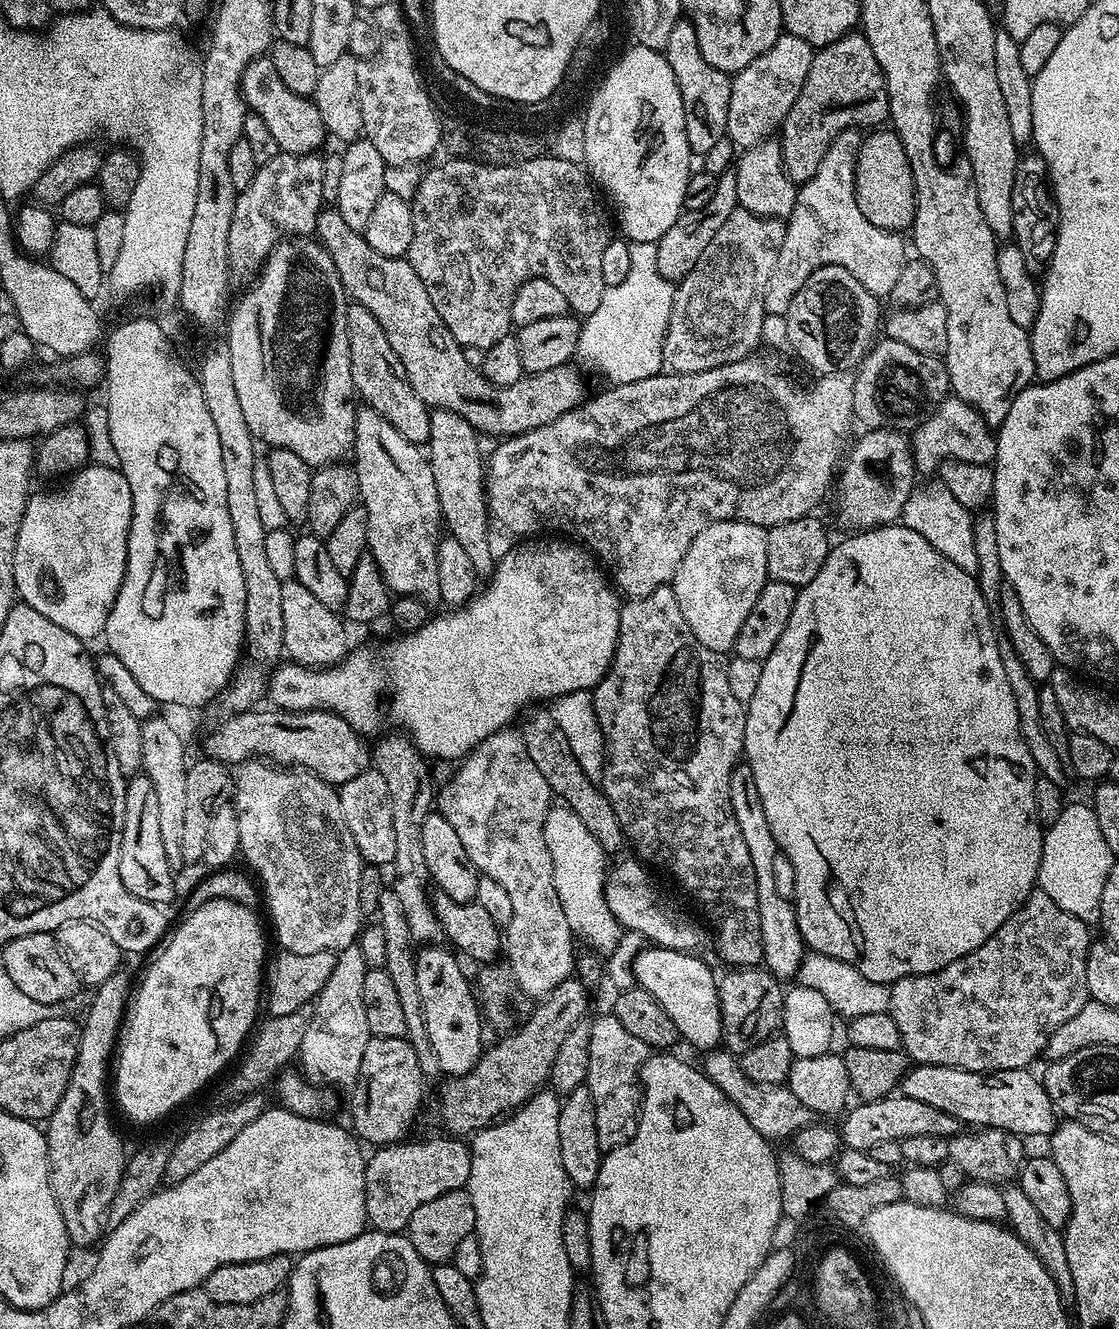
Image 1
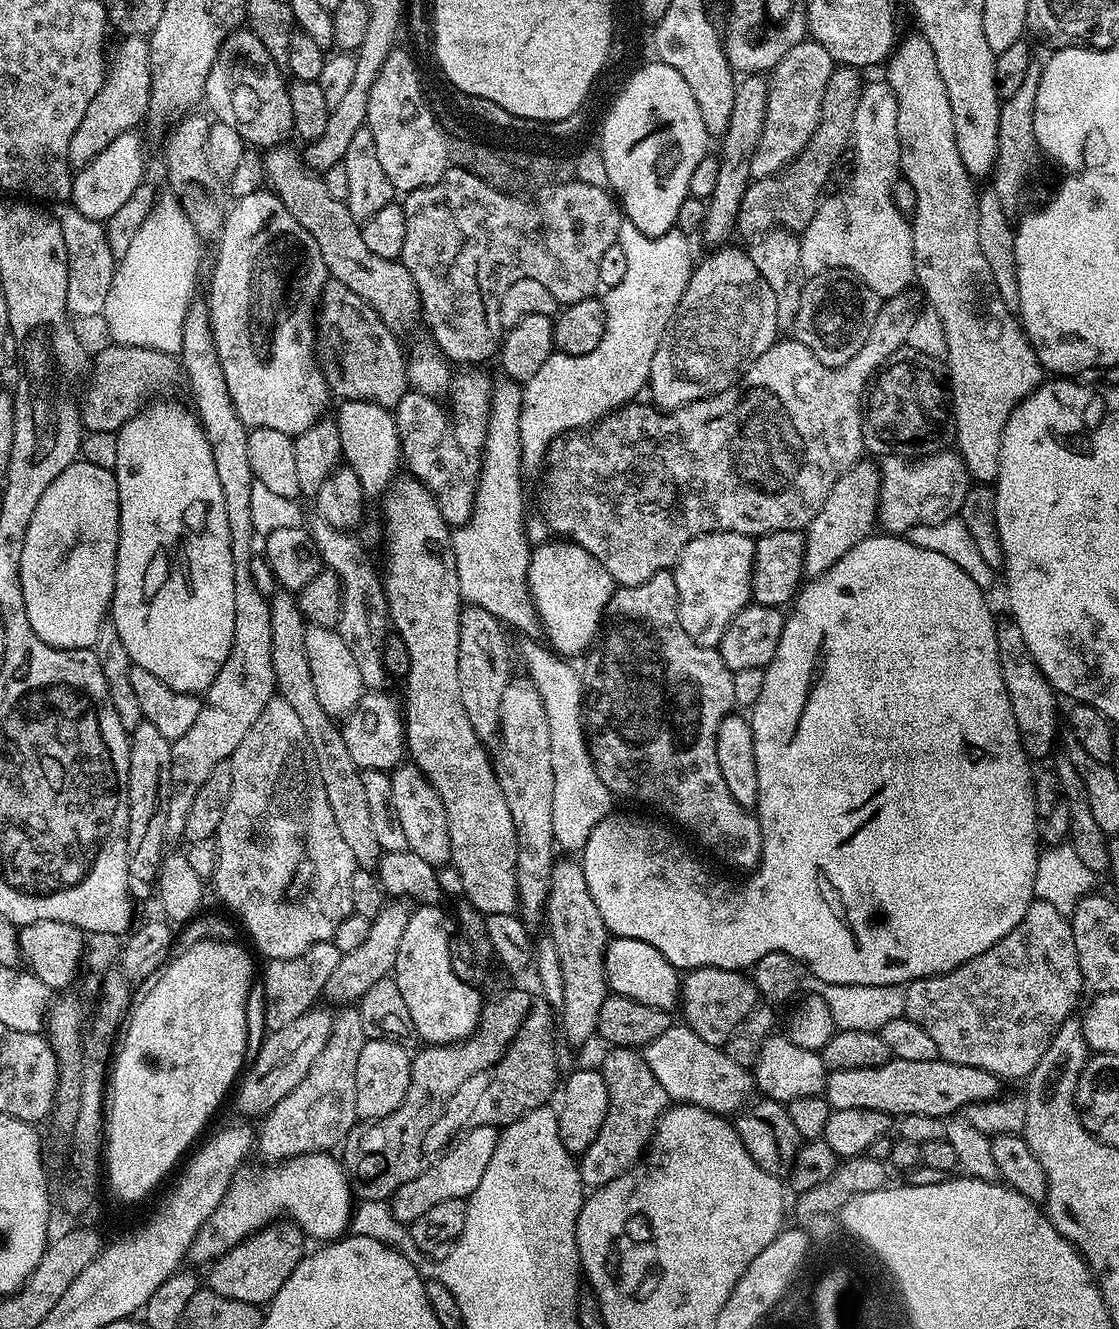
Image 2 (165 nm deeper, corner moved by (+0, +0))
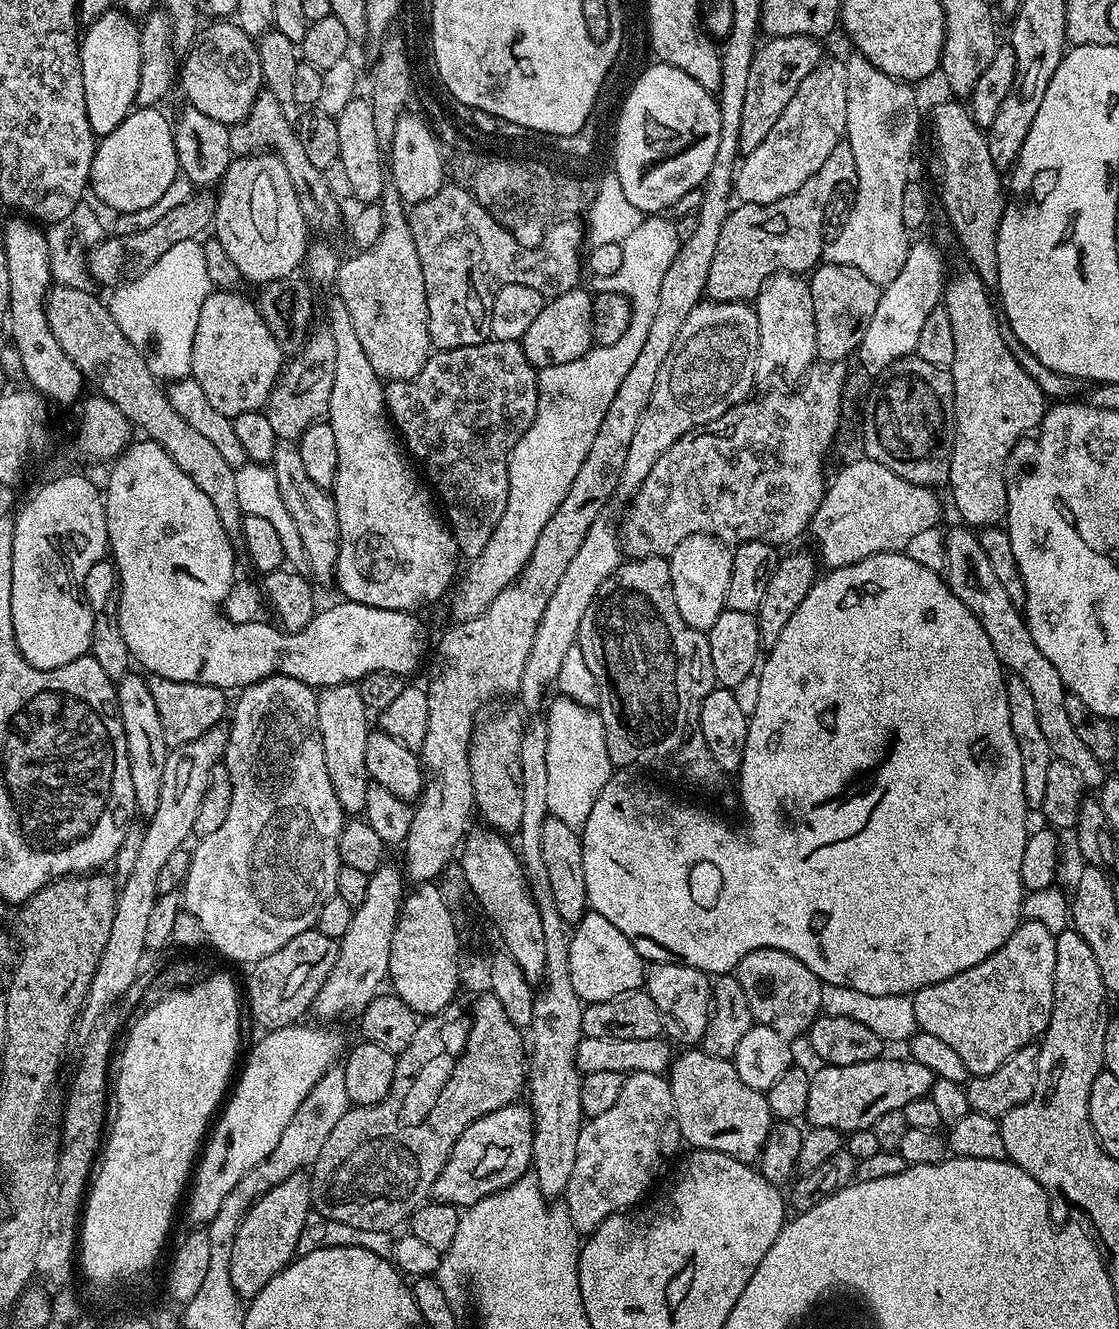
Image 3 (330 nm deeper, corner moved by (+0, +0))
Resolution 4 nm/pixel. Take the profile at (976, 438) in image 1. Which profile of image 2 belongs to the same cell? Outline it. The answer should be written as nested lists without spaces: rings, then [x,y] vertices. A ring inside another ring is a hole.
[[[941,450],[935,452],[933,456],[916,459],[885,455],[881,460],[884,461],[879,461],[878,464],[880,470],[878,524],[885,533],[908,534],[913,528],[946,522],[959,513],[963,506],[963,500],[970,489],[970,477],[964,465],[964,459],[955,451]]]

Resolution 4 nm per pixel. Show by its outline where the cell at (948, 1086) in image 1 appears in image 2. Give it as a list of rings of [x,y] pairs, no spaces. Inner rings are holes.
[[[895,1058],[888,1060],[877,1068],[837,1068],[829,1071],[822,1093],[828,1105],[834,1110],[862,1110],[869,1108],[872,1112],[899,1118],[910,1114],[923,1116],[951,1117],[959,1113],[967,1104],[977,1104],[983,1100],[995,1100],[1002,1092],[1002,1081],[999,1076],[990,1074],[974,1066],[952,1064],[948,1060],[935,1059],[926,1062],[906,1062]]]

